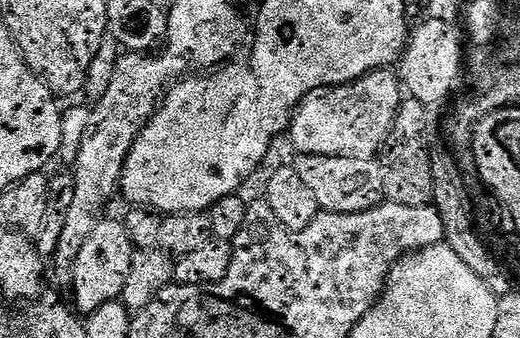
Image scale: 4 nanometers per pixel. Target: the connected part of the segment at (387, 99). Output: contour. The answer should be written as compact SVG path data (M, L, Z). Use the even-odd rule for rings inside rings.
M391 69L371 71L340 87L325 87L299 104L291 119L289 140L299 155L370 159L386 148L404 98L401 80Z

